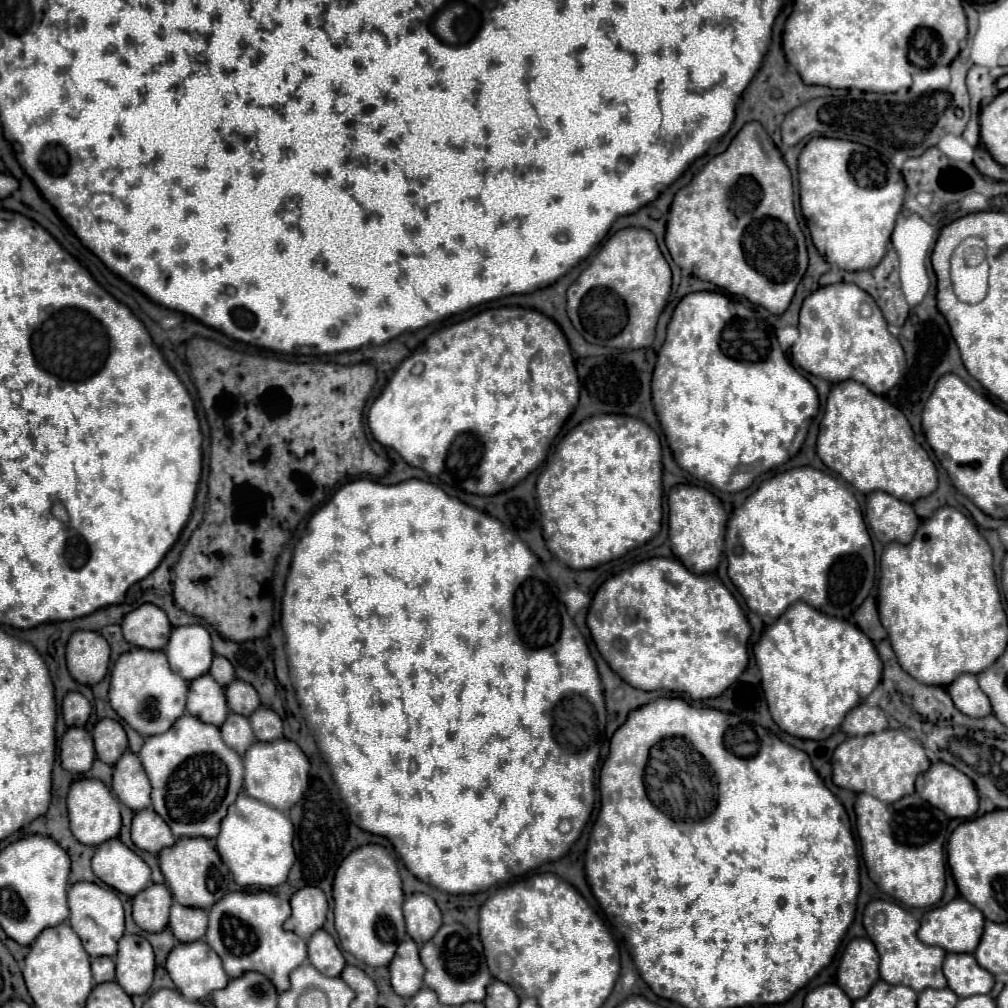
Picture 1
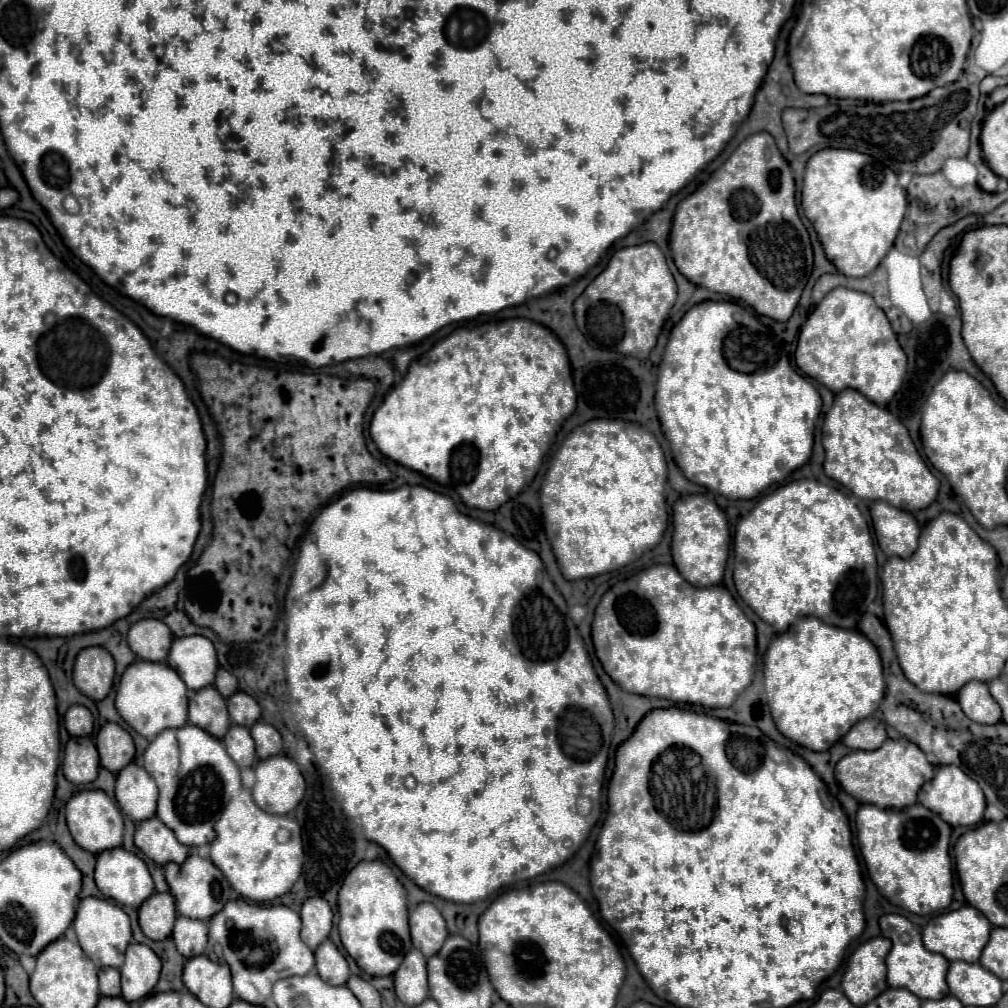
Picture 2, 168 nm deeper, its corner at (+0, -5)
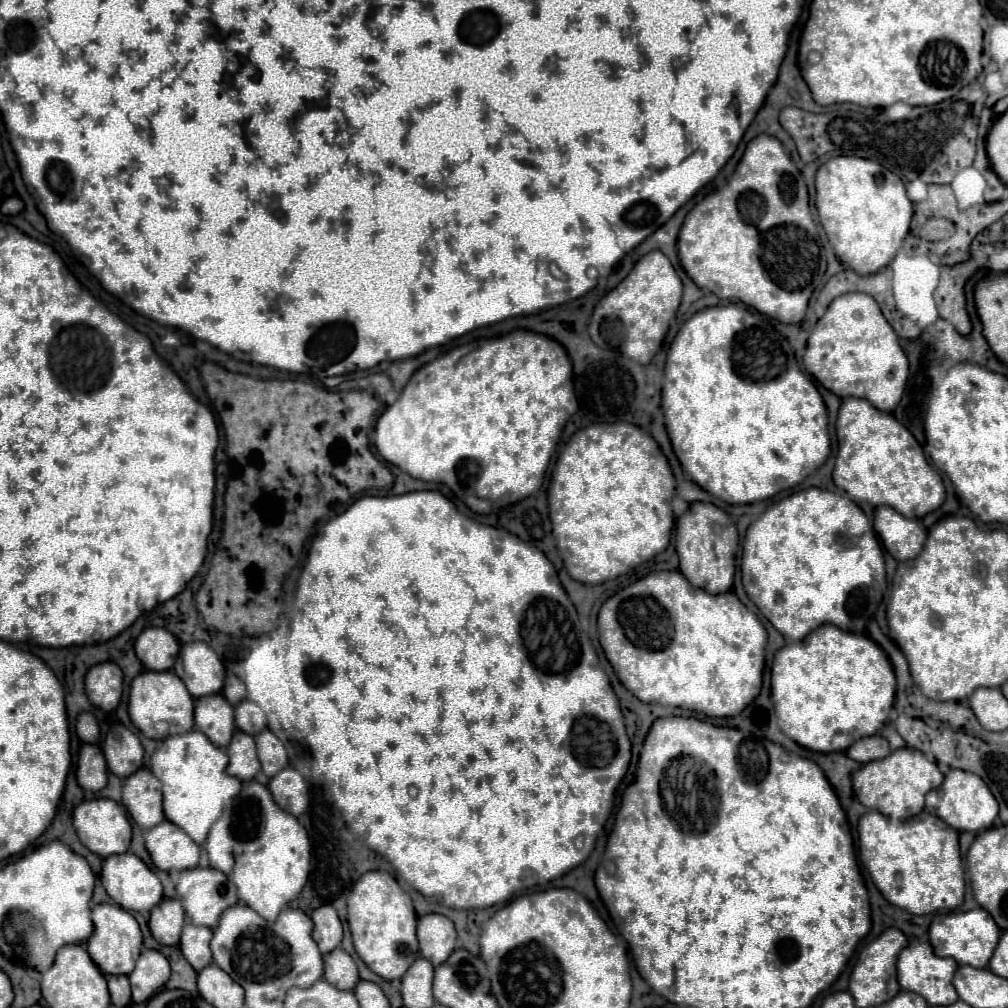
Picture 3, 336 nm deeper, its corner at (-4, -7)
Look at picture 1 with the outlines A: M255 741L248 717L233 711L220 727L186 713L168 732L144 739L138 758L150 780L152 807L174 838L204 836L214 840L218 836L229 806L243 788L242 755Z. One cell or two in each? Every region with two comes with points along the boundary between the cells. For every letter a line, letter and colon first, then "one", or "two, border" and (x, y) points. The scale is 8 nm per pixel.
A: two, border (220, 727), (221, 738), (241, 755)

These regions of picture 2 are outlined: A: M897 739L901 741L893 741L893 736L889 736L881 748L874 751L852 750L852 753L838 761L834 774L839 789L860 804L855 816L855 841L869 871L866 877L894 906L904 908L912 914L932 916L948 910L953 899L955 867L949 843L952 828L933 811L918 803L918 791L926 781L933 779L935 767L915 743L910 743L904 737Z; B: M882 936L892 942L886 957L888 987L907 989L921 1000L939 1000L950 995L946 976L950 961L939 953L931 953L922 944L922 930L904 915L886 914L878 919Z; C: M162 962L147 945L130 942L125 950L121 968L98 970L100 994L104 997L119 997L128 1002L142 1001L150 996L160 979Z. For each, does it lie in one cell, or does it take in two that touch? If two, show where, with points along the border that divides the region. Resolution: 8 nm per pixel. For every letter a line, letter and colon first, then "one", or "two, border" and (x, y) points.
A: two, border (917, 802), (904, 808), (883, 808), (868, 802), (860, 804)
B: one
C: two, border (120, 968), (119, 980), (122, 995)

